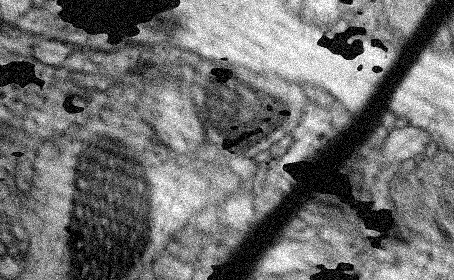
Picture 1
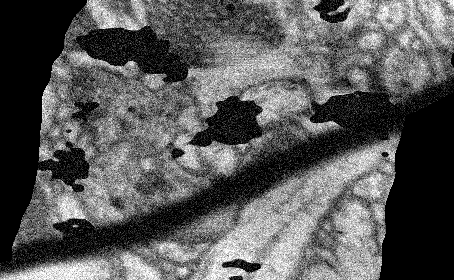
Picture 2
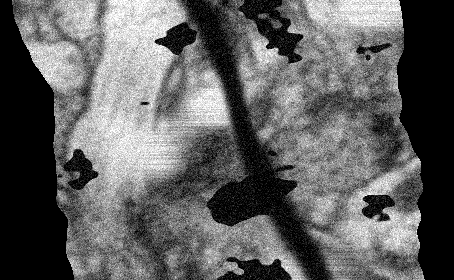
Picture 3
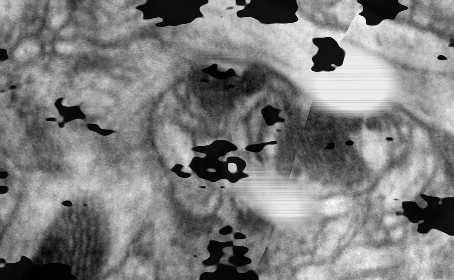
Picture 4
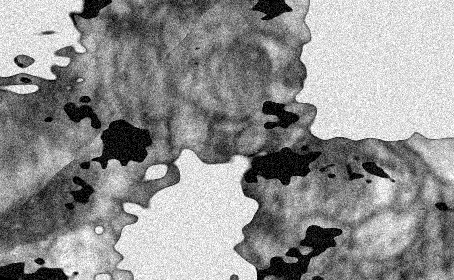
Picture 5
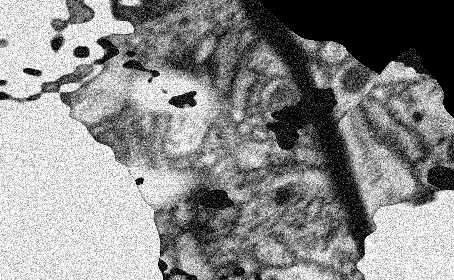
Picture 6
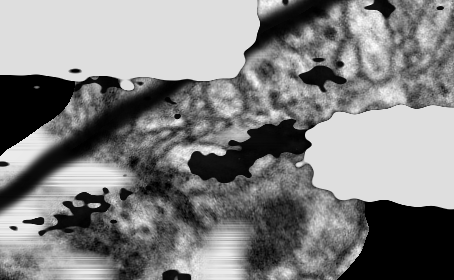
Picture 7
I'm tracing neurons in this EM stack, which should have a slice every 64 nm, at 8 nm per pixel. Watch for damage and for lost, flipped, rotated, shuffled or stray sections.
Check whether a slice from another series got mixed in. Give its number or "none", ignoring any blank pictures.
none

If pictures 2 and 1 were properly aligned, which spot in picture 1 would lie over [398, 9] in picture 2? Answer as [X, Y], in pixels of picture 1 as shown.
[44, 48]

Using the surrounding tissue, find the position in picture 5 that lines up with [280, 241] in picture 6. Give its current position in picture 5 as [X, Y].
[327, 219]

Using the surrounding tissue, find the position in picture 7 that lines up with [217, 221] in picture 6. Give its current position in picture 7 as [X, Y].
[302, 116]

